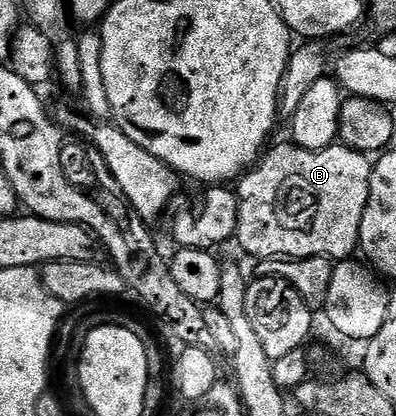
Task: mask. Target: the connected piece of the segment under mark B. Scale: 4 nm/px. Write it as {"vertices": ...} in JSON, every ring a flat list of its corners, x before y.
{"vertices":[[292,144,275,146,236,183,239,216,235,242,253,260,348,259,349,253,358,249,363,208,369,199,373,175,370,155,342,144,322,150,304,150]]}

